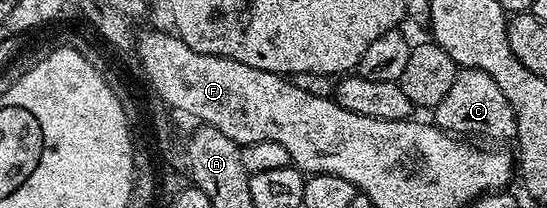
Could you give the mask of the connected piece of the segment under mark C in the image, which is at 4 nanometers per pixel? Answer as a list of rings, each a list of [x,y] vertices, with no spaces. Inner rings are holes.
[[[459,68],[449,92],[433,108],[433,120],[445,132],[463,138],[478,138],[483,142],[503,142],[515,136],[515,115],[509,98],[501,94],[501,86],[485,74],[485,70]],[[475,136],[480,136],[475,137]],[[483,139],[483,140],[482,140]]]

